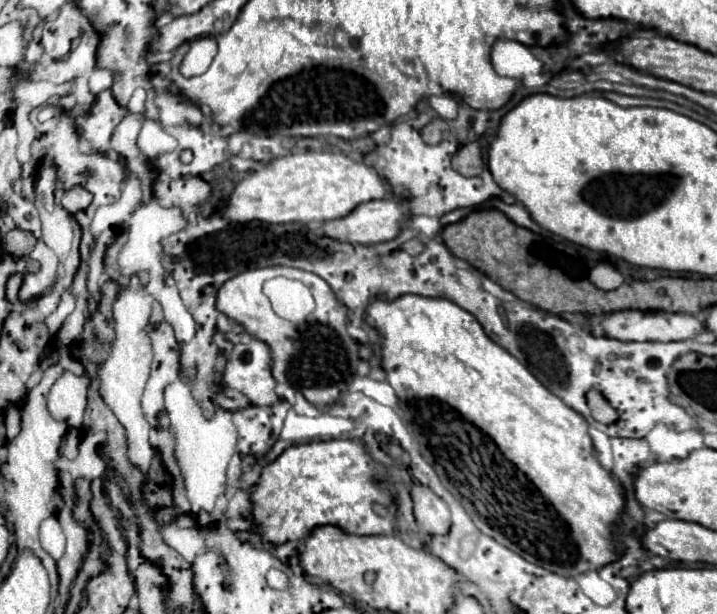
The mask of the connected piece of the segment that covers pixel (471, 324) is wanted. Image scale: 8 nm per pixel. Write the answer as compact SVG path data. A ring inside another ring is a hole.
M409 293L401 295L397 299L373 297L365 309L365 321L367 321L367 325L379 329L379 333L381 333L379 361L387 375L389 385L393 387L395 395L399 397L401 411L403 411L403 403L405 403L405 409L411 413L411 419L415 423L415 427L411 427L411 429L419 443L419 451L421 451L423 459L437 471L445 489L463 505L467 515L473 519L473 523L485 535L493 537L497 543L505 545L505 547L509 547L523 559L537 563L539 567L545 567L553 573L569 575L569 577L581 575L581 573L585 573L585 569L599 569L599 567L619 559L619 555L615 551L615 543L611 539L613 539L613 523L617 521L617 517L625 505L623 487L619 485L619 481L615 481L611 477L609 471L605 471L599 465L599 461L591 453L593 443L591 443L591 437L587 435L587 423L581 415L577 415L577 411L573 411L571 407L561 403L561 399L557 399L551 391L547 391L517 359L513 359L513 355L509 355L503 347L497 347L497 343L493 343L485 335L485 331L481 331L481 325L477 323L477 319L473 315L469 315L467 311L463 311L461 307L457 307L453 301L439 299L439 297L409 295Z

